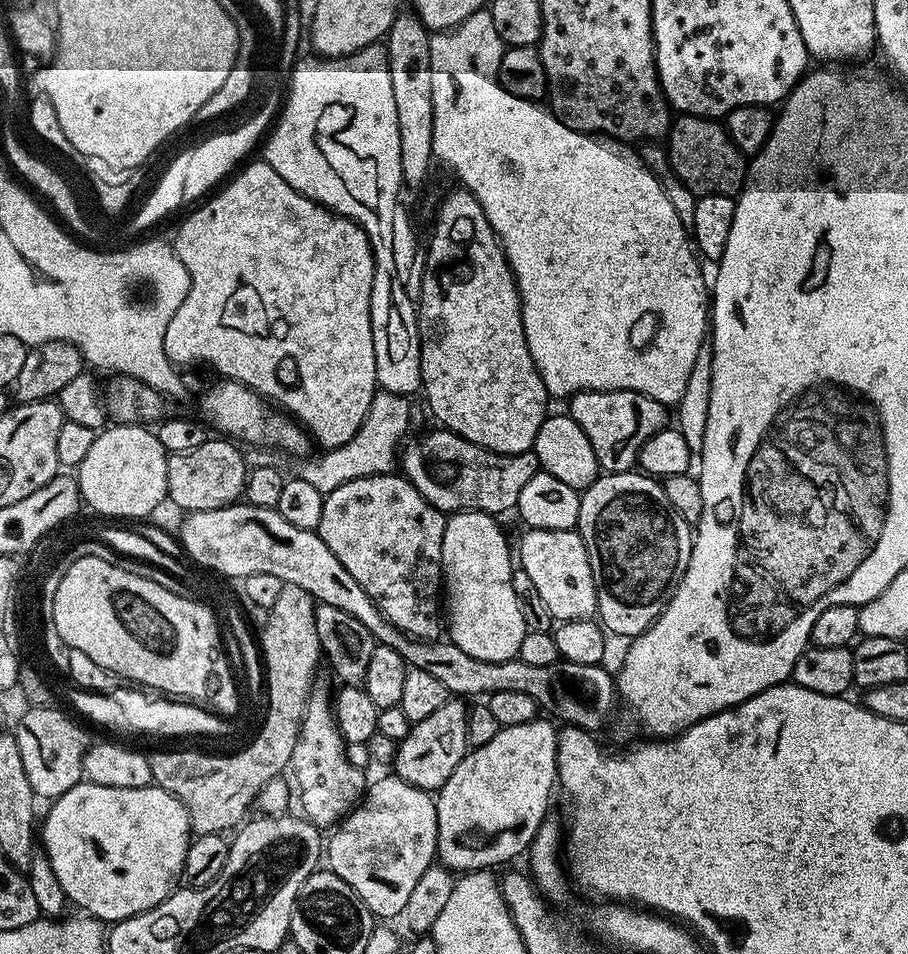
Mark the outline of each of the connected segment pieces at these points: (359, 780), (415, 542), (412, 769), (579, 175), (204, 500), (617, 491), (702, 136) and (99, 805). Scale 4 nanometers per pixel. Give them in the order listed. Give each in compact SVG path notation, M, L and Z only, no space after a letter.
M319 690L313 691L304 708L300 723L300 737L294 746L290 765L291 779L300 787L300 808L304 819L321 830L339 825L344 817L360 803L366 791L366 779L360 768L352 765L349 749L336 725L336 713L330 696Z
M389 474L387 476L371 476L370 478L354 478L354 482L346 482L342 486L338 486L338 490L327 493L324 497L322 522L318 531L322 542L326 542L326 546L330 546L334 558L338 558L338 562L342 562L342 566L346 566L346 570L350 570L350 574L357 580L358 586L362 586L362 590L366 590L366 594L370 594L370 598L378 606L380 613L395 628L418 640L435 640L442 632L442 573L440 559L442 558L442 534L444 533L445 519L445 513L438 511L430 502L426 502L426 498L422 498L422 494L418 494L416 487L404 479L403 475Z
M450 698L445 704L438 706L438 710L430 714L430 718L422 718L422 722L413 724L406 738L397 743L395 775L426 792L435 793L439 790L469 751L466 734L468 709L469 705L463 699Z
M481 10L470 14L470 18L463 20L457 28L433 31L431 38L430 90L434 102L432 154L464 183L461 185L467 192L474 194L490 226L500 238L504 257L512 267L512 273L516 275L528 349L534 358L536 369L540 371L549 397L571 398L578 392L589 390L633 388L636 392L645 392L650 398L666 406L679 404L686 390L686 382L690 382L690 370L694 370L694 358L698 358L698 350L705 347L706 337L710 332L710 288L707 283L704 285L704 272L700 269L701 261L690 239L689 229L682 226L682 218L678 218L678 210L674 210L670 198L666 198L658 178L644 165L635 147L600 134L576 132L562 123L556 113L543 103L523 100L507 92L498 79L505 45L498 30L494 30L491 11Z
M209 438L204 440L202 446L197 446L195 450L182 450L169 455L166 462L167 499L173 500L181 508L181 513L205 512L215 508L225 508L226 505L237 503L243 497L249 470L248 463L244 461L244 452L241 449L236 449L239 447L231 439L220 439L224 440Z
M639 470L597 476L590 487L580 492L576 528L582 542L586 542L586 554L594 574L599 623L613 637L635 638L642 635L660 617L676 592L677 584L684 579L694 543L693 529L682 518L682 514L670 506L670 498L666 498L663 483L659 479L645 476Z
M677 115L666 137L666 151L680 181L697 197L714 194L735 197L746 183L746 157L728 137L727 127L715 119Z
M81 782L51 801L49 808L52 809L45 816L43 813L42 827L38 832L42 850L48 855L50 866L54 866L58 886L62 886L71 903L73 900L80 907L77 909L81 913L94 916L101 922L125 920L158 906L181 883L193 830L188 811L174 794L155 786L115 788Z

